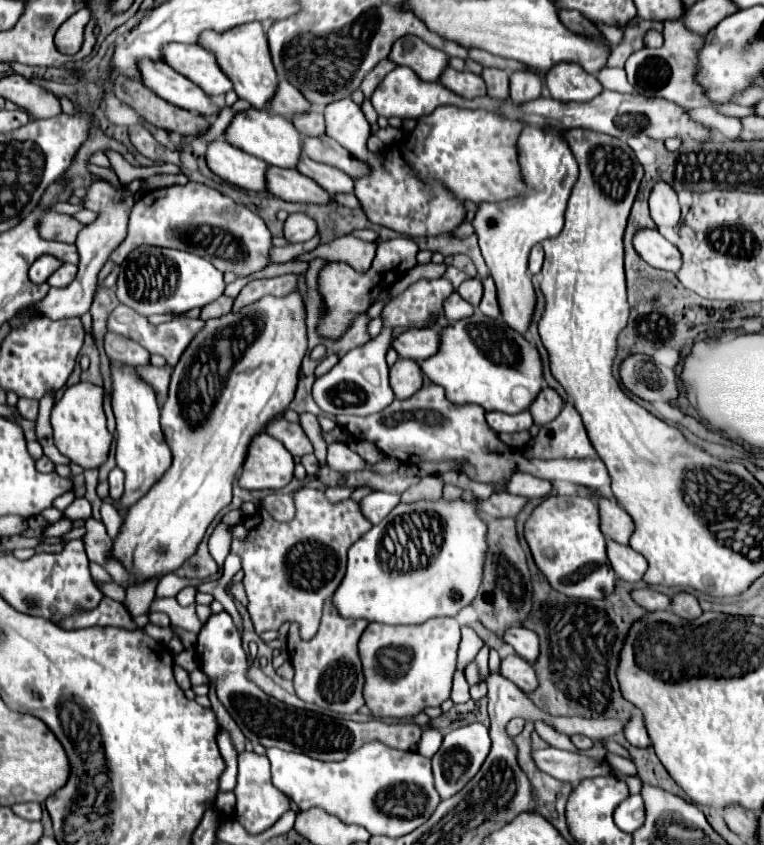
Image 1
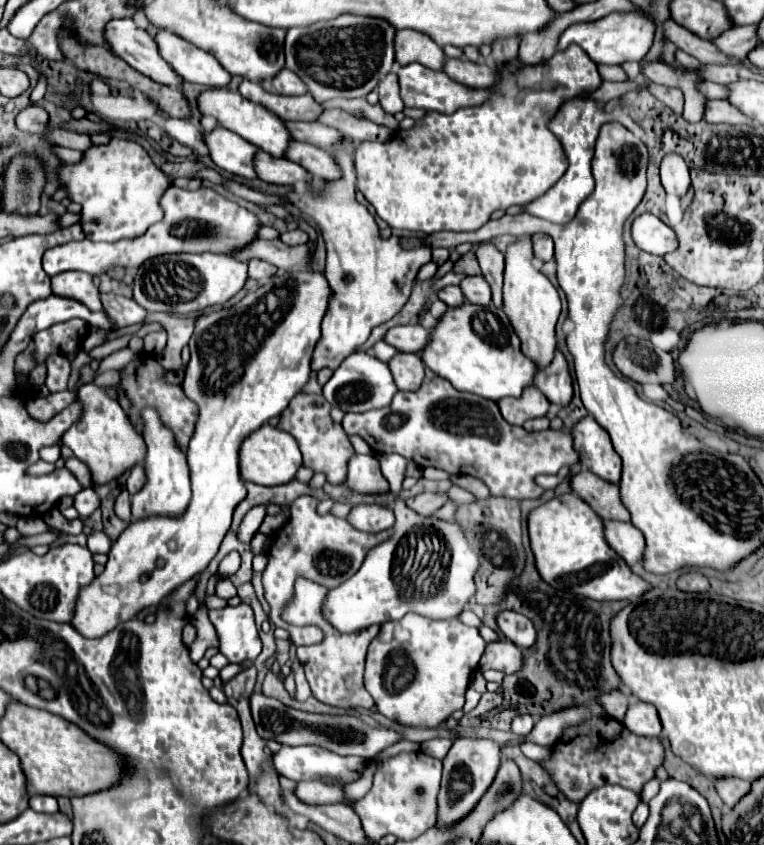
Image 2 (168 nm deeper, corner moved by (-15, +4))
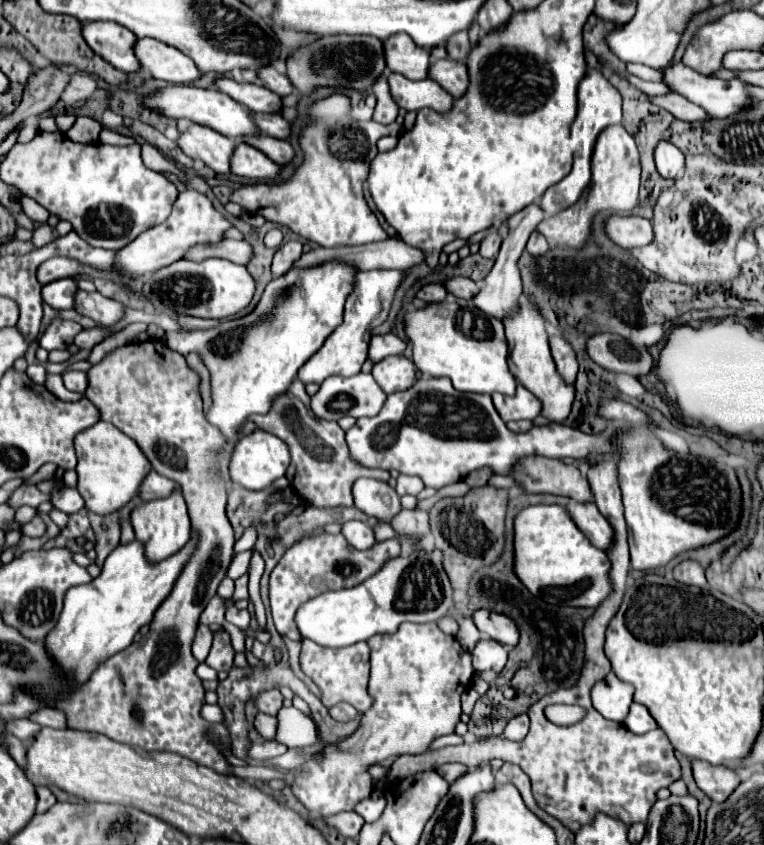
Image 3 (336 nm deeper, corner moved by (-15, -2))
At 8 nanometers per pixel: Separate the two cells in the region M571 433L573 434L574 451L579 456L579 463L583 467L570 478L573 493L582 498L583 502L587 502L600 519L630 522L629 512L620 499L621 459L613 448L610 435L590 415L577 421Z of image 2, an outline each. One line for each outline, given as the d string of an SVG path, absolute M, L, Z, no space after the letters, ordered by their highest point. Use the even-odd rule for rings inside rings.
M586 415L577 421L571 430L574 451L579 456L583 469L603 478L605 482L619 485L621 480L621 459L614 450L610 435L592 418Z
M582 469L570 478L570 486L600 519L630 522L629 512L620 499L619 485L605 482L598 475Z

